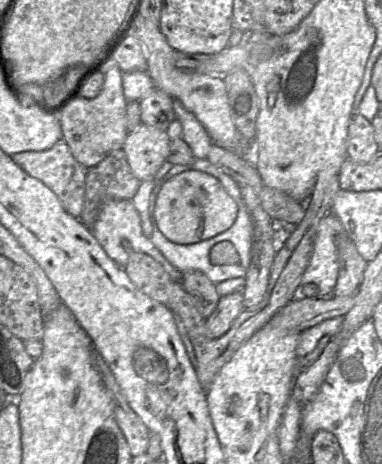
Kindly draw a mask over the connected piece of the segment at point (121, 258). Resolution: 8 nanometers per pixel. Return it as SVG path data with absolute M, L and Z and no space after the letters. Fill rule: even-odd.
M131 200L109 201L102 207L97 221L90 229L104 251L121 267L128 263L129 253L144 253L159 262L175 281L180 282L182 272L177 270L153 245L150 237L144 234L140 215Z

